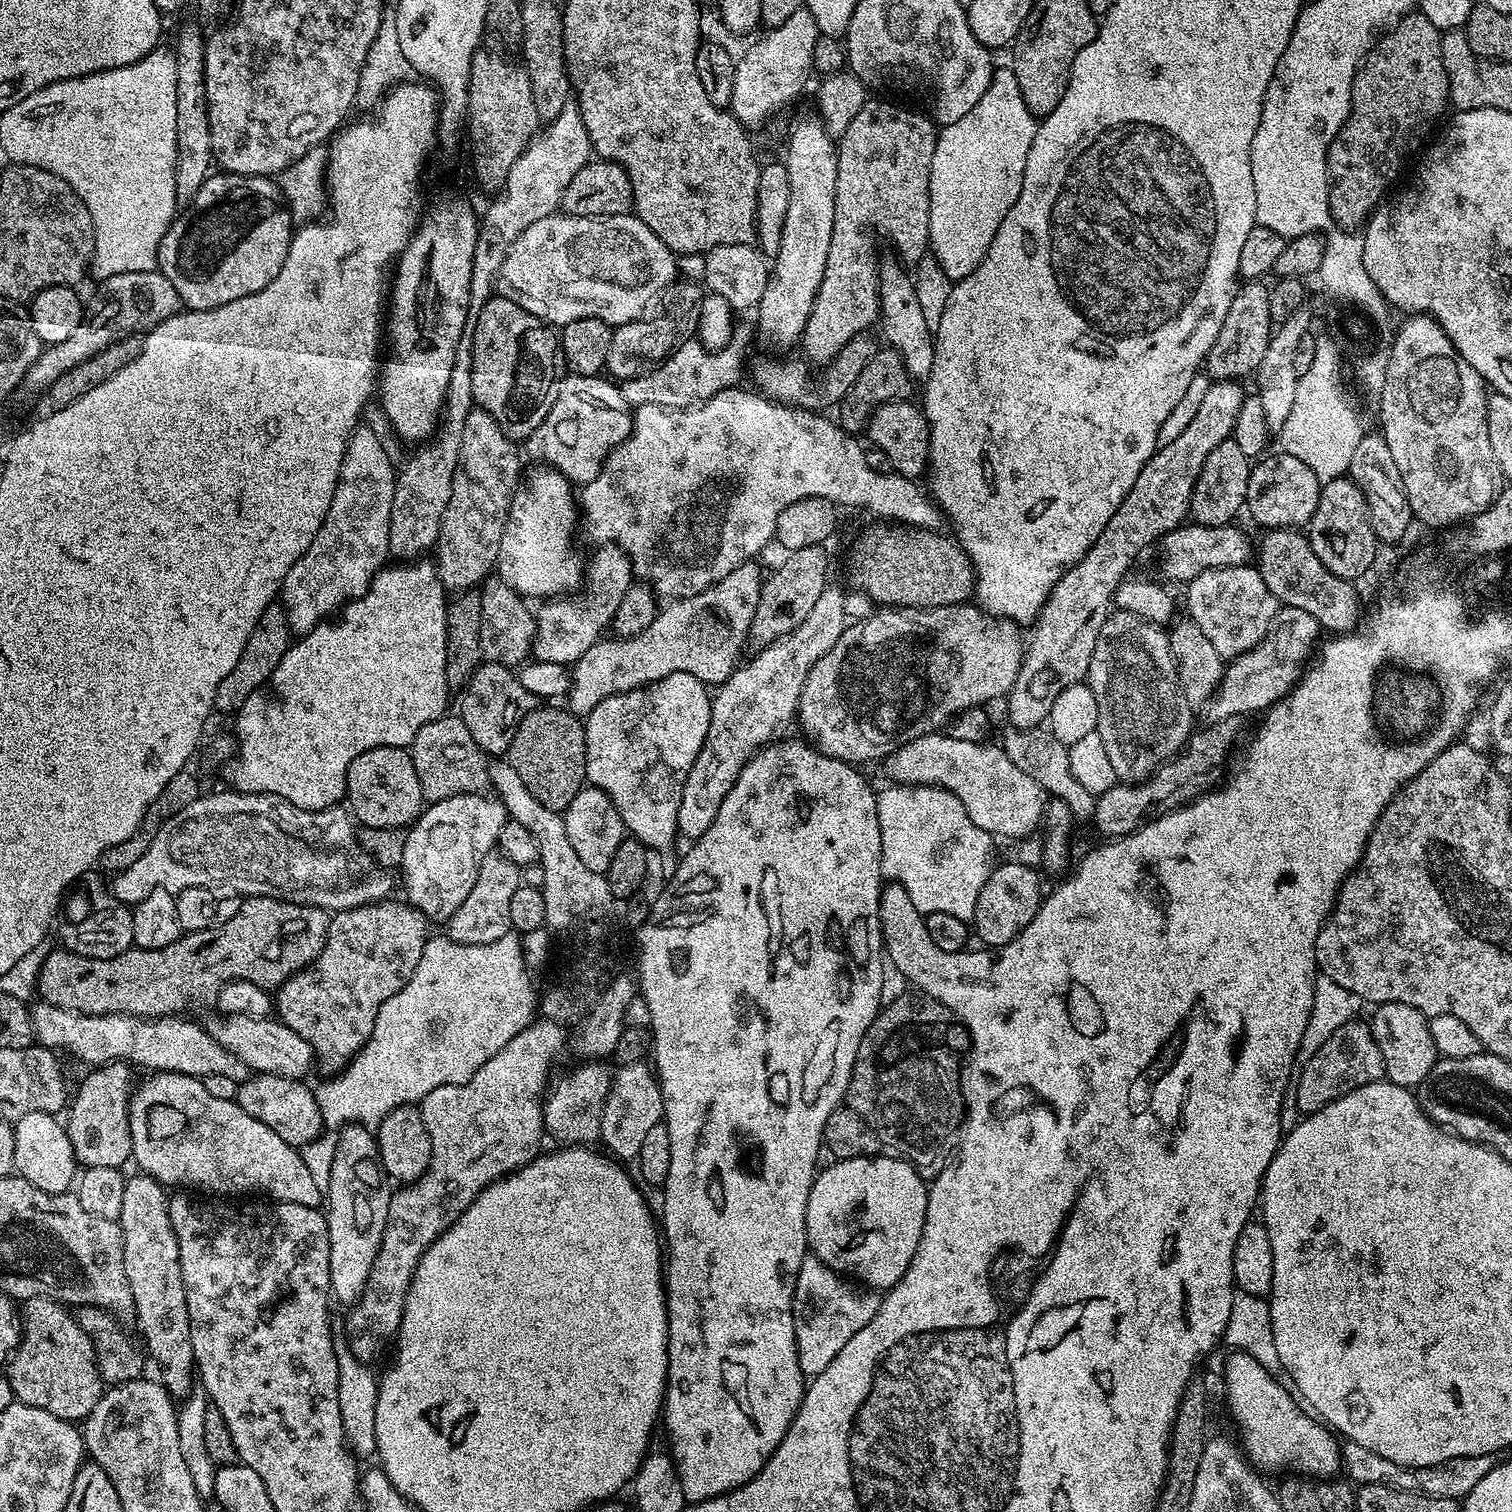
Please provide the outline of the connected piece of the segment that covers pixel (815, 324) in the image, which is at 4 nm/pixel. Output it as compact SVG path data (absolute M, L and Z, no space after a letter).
M868 98L858 114L850 121L844 133L838 136L838 182L836 183L836 193L834 194L834 234L830 234L830 254L826 254L826 270L822 273L822 286L818 286L818 294L814 298L814 306L810 310L810 318L806 322L806 330L802 337L802 349L816 364L827 366L832 363L833 358L854 338L854 334L862 334L869 331L877 323L880 314L880 264L876 260L876 228L880 232L885 232L890 239L896 243L899 259L905 265L915 266L929 251L930 245L928 235L930 234L930 166L934 162L934 146L938 135L937 125L931 115L923 111L915 112L912 108L903 108L900 104L891 104L888 100L874 100Z

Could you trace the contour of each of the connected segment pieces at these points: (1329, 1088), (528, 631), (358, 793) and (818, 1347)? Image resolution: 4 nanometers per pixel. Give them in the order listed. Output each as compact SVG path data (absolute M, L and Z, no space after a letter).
M1360 1018L1347 1020L1338 1026L1338 1030L1334 1030L1334 1034L1330 1034L1330 1038L1326 1038L1326 1042L1322 1042L1322 1046L1318 1046L1318 1050L1303 1063L1300 1077L1294 1080L1294 1095L1297 1109L1304 1114L1317 1112L1356 1088L1385 1079L1382 1050L1378 1050L1378 1042L1374 1042L1371 1027L1365 1021L1363 1024Z
M492 574L479 585L481 598L481 654L485 661L494 664L519 666L529 659L532 639L536 632L533 609L528 609L525 597L515 592L499 575Z
M371 748L348 767L346 799L351 815L365 828L402 828L415 824L426 807L408 748Z
M805 1255L798 1270L792 1303L795 1352L805 1377L811 1378L826 1370L826 1366L834 1362L834 1354L838 1354L838 1350L842 1350L842 1346L846 1346L846 1342L850 1342L850 1338L878 1314L880 1302L881 1297L875 1291L849 1282L841 1273L827 1268L818 1257Z

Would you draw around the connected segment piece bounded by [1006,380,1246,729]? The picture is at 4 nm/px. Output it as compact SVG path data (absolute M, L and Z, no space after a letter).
M1217 380L1210 384L1190 426L1165 448L1157 447L1146 466L1142 466L1138 482L1130 486L1130 494L1126 494L1106 530L1083 558L1065 569L1062 579L1052 588L1035 621L1032 638L1025 647L1018 677L1006 697L1007 723L1011 727L1030 729L1043 725L1056 696L1087 677L1098 634L1112 608L1114 592L1131 573L1128 571L1132 563L1139 558L1140 552L1146 551L1152 543L1155 545L1189 519L1195 483L1206 458L1219 443L1231 437L1238 422L1238 410L1242 410L1246 395L1240 386L1235 380Z

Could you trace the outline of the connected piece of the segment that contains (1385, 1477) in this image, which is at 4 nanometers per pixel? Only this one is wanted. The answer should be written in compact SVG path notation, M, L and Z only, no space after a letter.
M1347 1441L1342 1448L1342 1472L1353 1485L1385 1484L1398 1490L1406 1490L1414 1494L1422 1494L1426 1498L1446 1498L1463 1501L1464 1497L1490 1474L1490 1470L1498 1467L1497 1457L1493 1454L1474 1454L1462 1458L1450 1458L1441 1464L1425 1468L1407 1468L1390 1462L1390 1458L1382 1458L1382 1454L1374 1454L1366 1450L1366 1446L1358 1446L1358 1442Z

